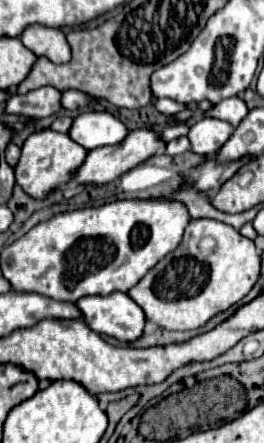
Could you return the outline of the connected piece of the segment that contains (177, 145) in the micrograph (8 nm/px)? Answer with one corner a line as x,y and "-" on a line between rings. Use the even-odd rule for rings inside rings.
180,136
180,138
172,140
172,142
168,142
168,146
166,146
166,154
170,154
170,156
184,154
186,150
190,150
190,140
186,136

